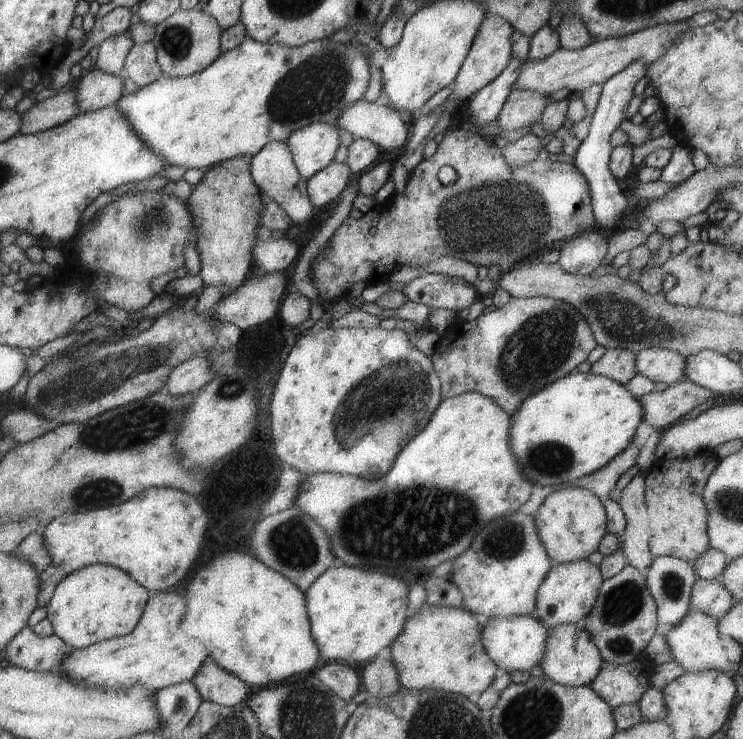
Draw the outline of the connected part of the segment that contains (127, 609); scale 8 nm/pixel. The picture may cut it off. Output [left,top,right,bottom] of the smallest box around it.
[46,563,151,649]

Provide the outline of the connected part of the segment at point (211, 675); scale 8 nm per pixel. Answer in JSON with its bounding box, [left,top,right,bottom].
[191,658,252,707]

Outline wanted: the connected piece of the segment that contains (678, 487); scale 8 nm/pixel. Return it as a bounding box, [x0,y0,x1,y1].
[645,451,719,563]

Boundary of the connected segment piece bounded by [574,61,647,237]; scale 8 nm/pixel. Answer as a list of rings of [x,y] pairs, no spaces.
[[[642,61],[628,65],[618,74],[611,76],[604,84],[601,95],[589,128],[589,135],[582,141],[579,151],[575,155],[575,165],[582,171],[588,181],[593,200],[593,215],[596,229],[612,236],[621,232],[621,220],[626,216],[624,211],[628,208],[628,200],[623,192],[623,185],[611,173],[609,160],[614,150],[610,143],[610,136],[626,118],[626,108],[634,98],[634,86],[643,76],[646,76],[647,66]]]

